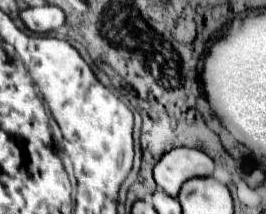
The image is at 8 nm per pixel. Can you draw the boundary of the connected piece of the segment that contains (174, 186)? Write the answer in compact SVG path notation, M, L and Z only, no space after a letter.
M173 148L161 162L157 162L153 174L157 186L161 186L169 196L177 196L183 182L195 176L211 176L215 162L195 148Z

